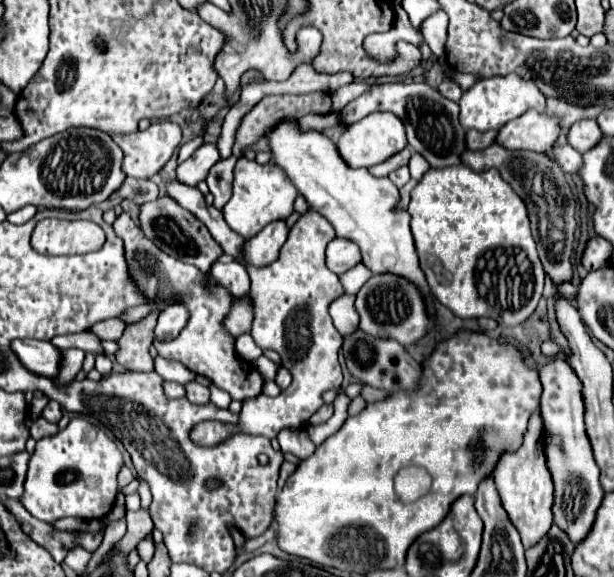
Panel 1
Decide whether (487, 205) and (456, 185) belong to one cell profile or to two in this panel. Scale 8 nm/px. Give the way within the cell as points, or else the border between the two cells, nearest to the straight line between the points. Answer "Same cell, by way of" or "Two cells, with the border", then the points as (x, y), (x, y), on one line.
Same cell, by way of (472, 195)

